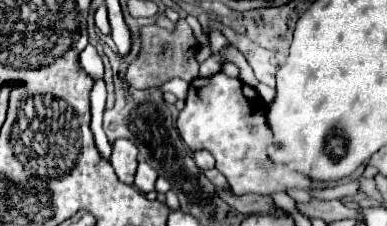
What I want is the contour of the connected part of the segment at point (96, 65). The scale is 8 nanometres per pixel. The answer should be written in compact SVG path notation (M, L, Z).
M87 45L81 53L81 67L93 77L93 79L101 79L103 77L103 61L97 55L97 49L93 45Z

